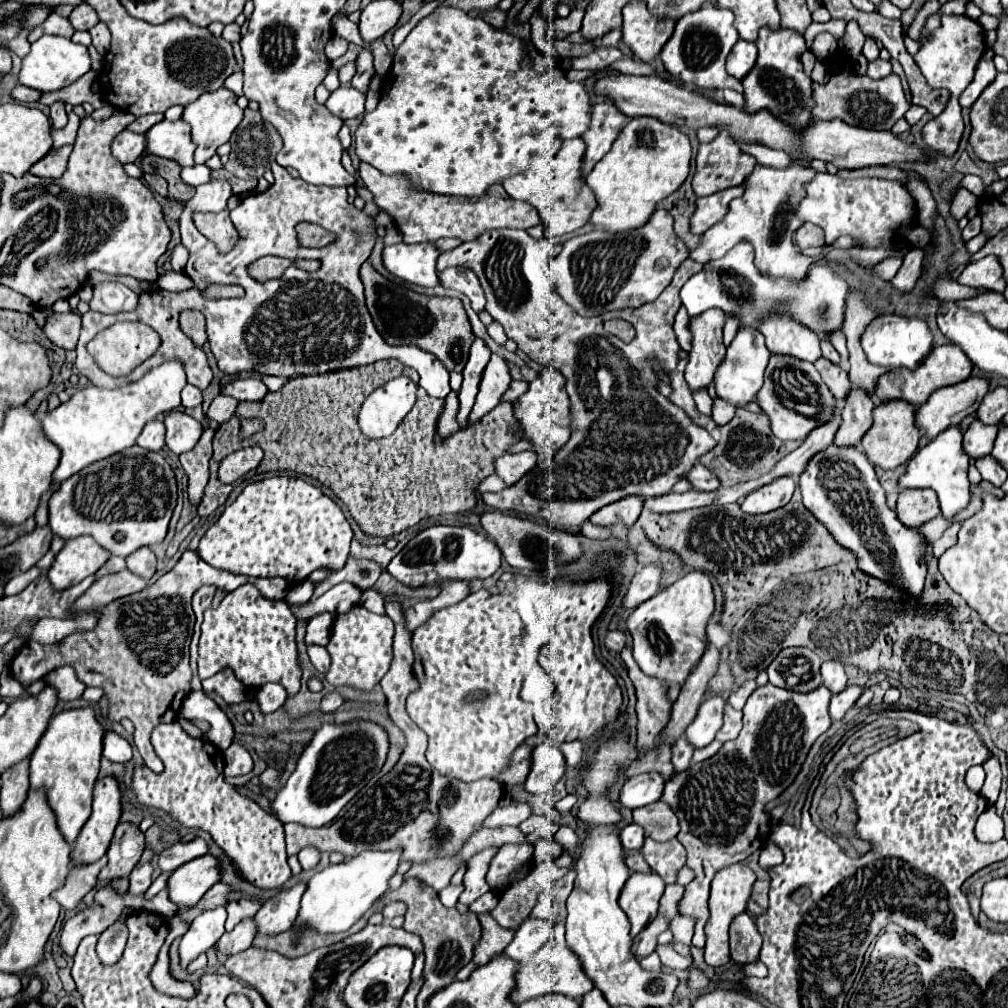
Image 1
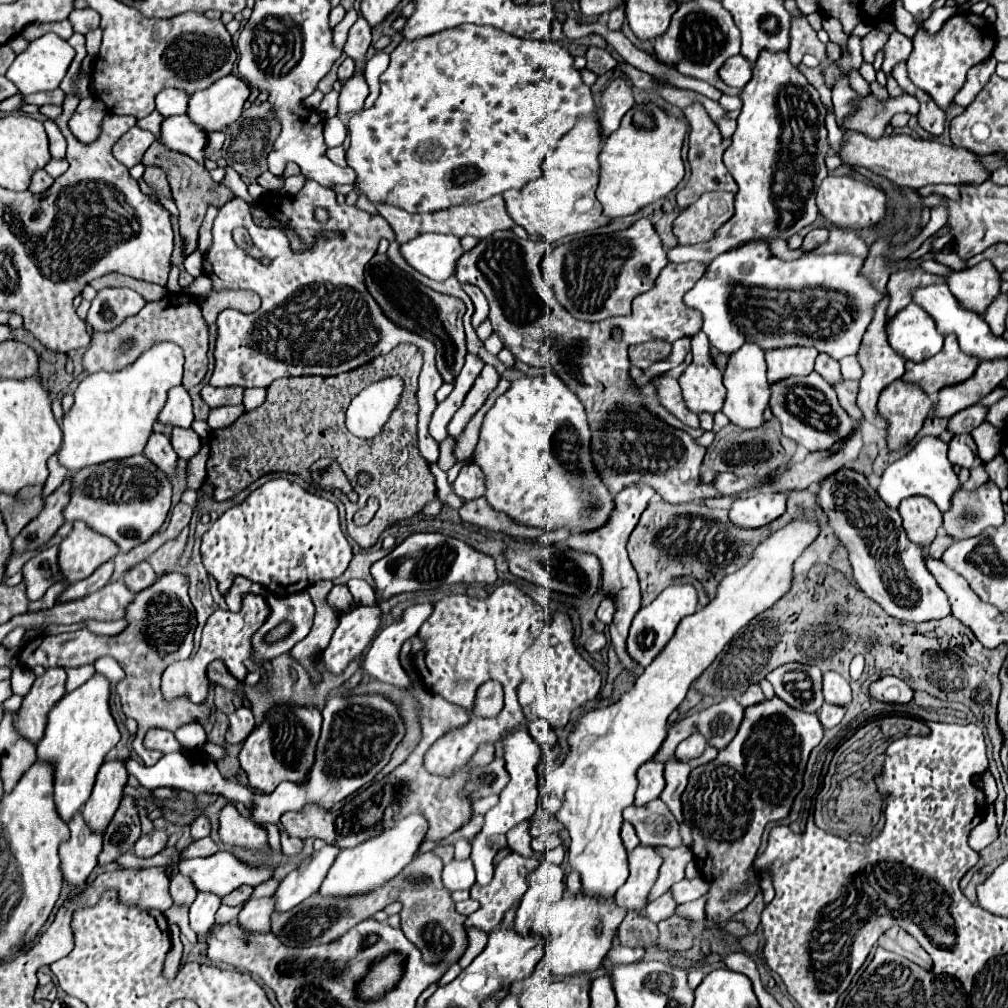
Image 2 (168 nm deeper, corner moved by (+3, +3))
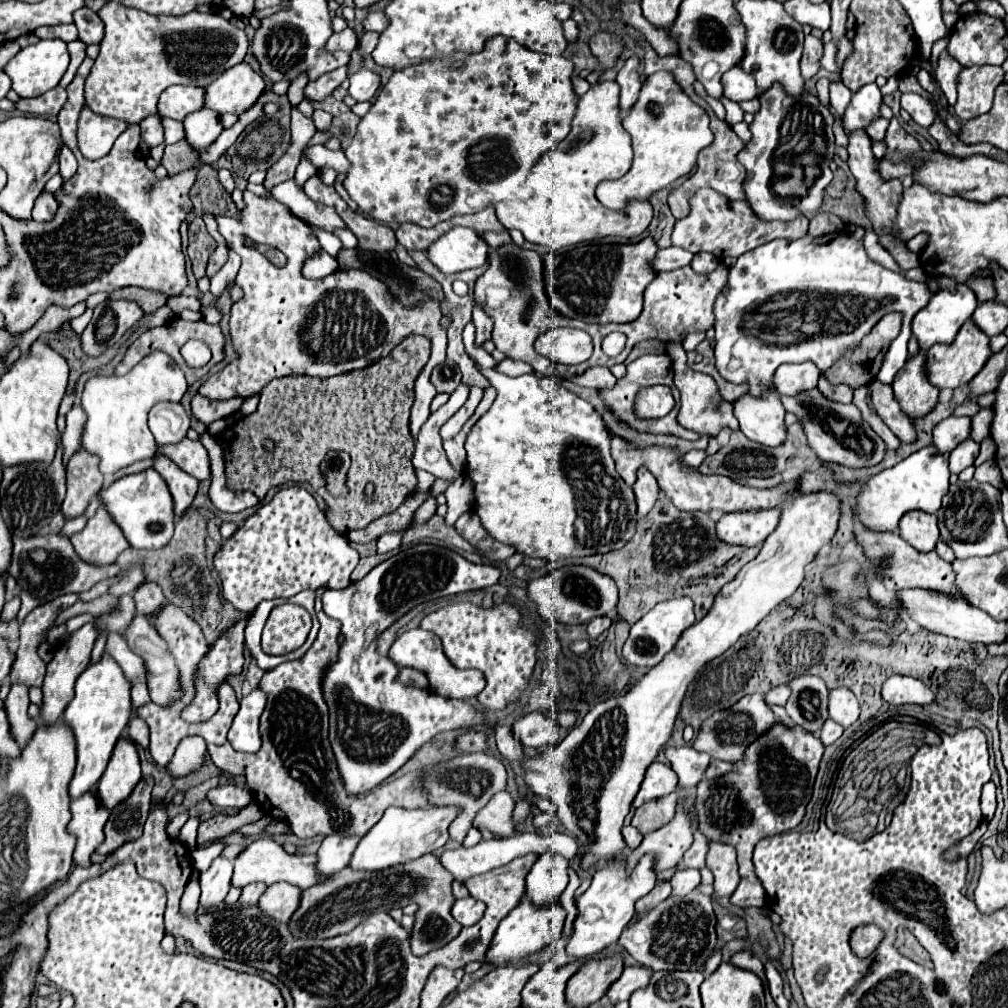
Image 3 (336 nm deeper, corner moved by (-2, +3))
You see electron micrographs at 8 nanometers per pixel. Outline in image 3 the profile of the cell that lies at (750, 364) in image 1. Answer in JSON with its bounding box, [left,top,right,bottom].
[734,388,786,448]

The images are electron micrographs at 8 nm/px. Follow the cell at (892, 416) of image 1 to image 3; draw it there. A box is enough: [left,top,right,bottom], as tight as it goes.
[892,350,940,418]

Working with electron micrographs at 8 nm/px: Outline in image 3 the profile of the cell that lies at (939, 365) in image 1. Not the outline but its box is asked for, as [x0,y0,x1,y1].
[926,320,990,388]

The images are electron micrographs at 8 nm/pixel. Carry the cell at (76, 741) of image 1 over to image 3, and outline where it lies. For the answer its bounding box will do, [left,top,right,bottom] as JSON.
[62,654,132,798]

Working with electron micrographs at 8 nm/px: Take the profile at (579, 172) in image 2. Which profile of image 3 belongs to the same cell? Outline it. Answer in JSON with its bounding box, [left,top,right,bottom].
[494,82,652,250]

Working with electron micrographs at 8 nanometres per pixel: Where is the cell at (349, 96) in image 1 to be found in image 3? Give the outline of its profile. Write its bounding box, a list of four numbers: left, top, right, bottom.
[350,70,380,102]

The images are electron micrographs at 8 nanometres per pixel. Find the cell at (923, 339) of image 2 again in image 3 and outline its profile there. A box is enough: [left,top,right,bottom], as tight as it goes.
[912,284,978,350]

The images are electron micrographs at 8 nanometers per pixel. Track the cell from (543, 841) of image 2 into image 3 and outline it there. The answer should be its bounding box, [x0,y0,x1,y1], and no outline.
[438,832,580,882]

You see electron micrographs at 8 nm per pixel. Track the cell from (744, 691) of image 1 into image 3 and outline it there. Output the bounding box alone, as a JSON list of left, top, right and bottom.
[764,686,790,706]

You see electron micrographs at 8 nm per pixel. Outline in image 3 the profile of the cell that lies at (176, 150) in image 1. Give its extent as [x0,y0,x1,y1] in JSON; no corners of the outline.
[184,108,224,150]

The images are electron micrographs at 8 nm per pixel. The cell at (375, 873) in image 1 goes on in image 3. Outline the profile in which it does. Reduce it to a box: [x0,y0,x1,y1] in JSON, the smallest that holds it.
[350,806,458,870]

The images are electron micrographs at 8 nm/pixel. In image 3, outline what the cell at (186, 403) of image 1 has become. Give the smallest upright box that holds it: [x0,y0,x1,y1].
[148,402,190,446]

